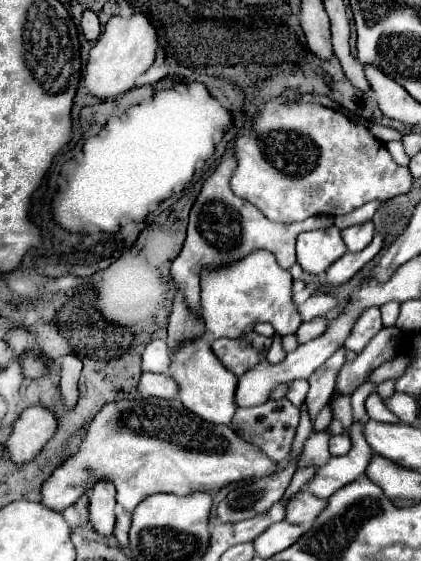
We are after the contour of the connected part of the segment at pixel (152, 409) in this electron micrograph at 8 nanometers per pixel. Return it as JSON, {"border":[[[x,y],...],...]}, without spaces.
{"border":[[[115,400],[105,404],[99,414],[93,418],[91,426],[87,428],[79,450],[71,454],[61,466],[53,470],[53,474],[41,486],[41,504],[63,512],[71,504],[75,504],[81,496],[85,496],[99,480],[109,480],[117,488],[117,504],[133,512],[133,508],[147,496],[157,492],[171,492],[171,494],[189,494],[191,490],[219,490],[229,482],[245,480],[245,478],[263,478],[275,474],[277,466],[249,442],[243,442],[229,426],[211,424],[201,420],[197,414],[189,412],[179,400]]]}

